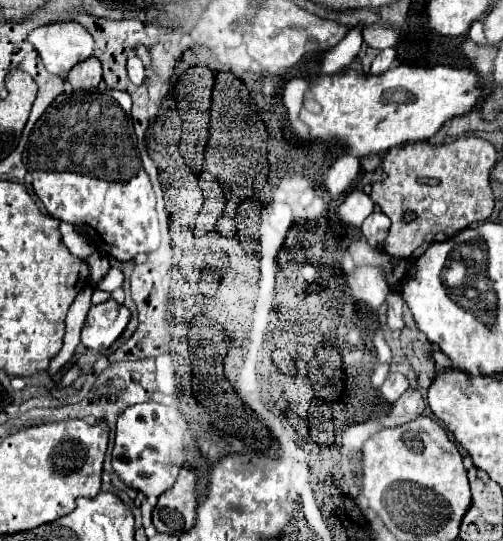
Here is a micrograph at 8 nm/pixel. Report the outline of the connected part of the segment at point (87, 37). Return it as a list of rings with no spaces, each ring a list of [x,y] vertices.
[[[49,22],[29,32],[29,42],[39,52],[45,68],[59,78],[93,54],[93,36],[79,22]]]

